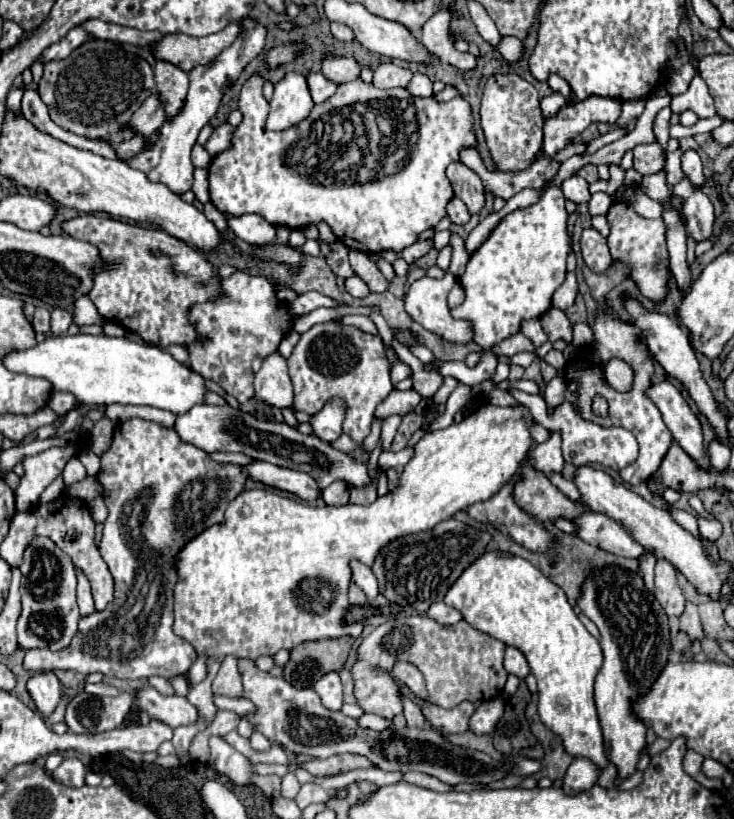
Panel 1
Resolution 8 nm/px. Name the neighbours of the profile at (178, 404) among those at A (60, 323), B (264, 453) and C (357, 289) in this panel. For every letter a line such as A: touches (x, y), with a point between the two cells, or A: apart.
A: touches (59, 335)
B: touches (190, 408)
C: apart

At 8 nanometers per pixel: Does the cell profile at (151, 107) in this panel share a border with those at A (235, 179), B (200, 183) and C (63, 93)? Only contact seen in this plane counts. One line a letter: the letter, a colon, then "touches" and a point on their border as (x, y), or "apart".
A: apart
B: apart
C: touches (135, 110)

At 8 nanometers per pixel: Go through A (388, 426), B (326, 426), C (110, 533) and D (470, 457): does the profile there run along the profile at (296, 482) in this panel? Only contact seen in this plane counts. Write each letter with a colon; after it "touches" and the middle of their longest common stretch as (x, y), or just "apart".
A: apart
B: apart
C: touches (244, 472)
D: touches (290, 495)

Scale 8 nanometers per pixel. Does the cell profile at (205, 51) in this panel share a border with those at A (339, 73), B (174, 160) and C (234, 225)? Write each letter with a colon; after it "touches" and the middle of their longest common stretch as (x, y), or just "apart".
A: apart
B: touches (221, 51)
C: apart

